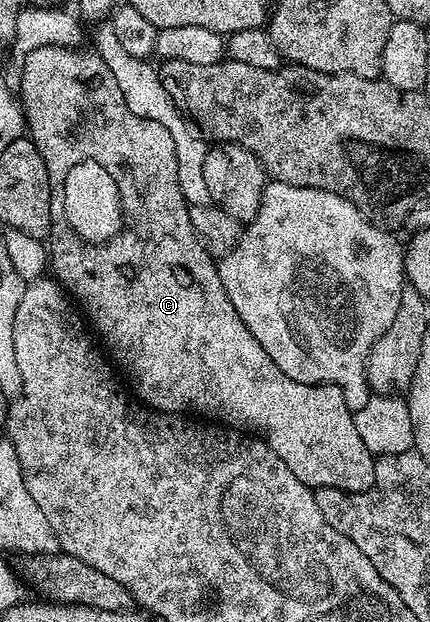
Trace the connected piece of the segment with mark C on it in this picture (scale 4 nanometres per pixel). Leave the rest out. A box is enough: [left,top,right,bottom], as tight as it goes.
[18,47,376,493]

